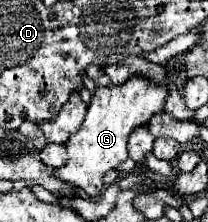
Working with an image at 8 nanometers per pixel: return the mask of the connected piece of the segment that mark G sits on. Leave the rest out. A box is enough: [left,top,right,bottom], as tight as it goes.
[55,75,167,199]

